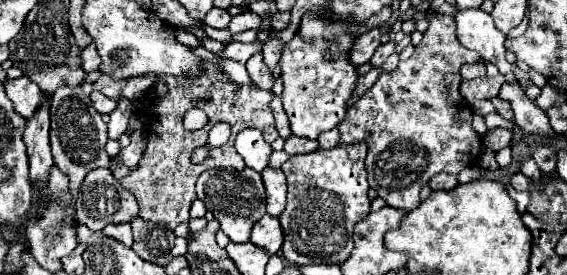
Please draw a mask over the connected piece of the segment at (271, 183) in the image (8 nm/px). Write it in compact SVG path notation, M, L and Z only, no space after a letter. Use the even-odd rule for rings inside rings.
M263 169L263 183L267 191L267 213L273 217L279 217L285 209L285 195L287 195L287 181L281 173L281 169Z

